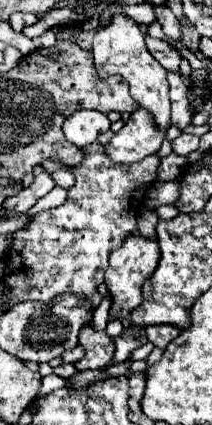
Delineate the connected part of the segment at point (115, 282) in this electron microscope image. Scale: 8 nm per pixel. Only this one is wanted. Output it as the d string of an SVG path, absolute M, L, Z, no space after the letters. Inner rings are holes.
M131 236L127 238L127 242L123 242L123 246L115 252L109 254L109 268L105 272L105 284L111 296L111 318L125 318L133 308L137 308L143 302L141 296L141 286L147 278L151 278L151 274L155 272L159 262L159 244L155 240L143 238L143 236Z

